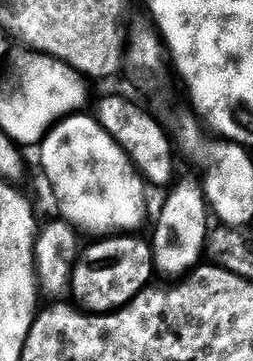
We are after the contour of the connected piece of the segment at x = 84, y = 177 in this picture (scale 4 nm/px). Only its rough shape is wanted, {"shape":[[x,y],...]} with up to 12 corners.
{"shape":[[95,116],[38,146],[59,216],[139,230],[146,182]]}

